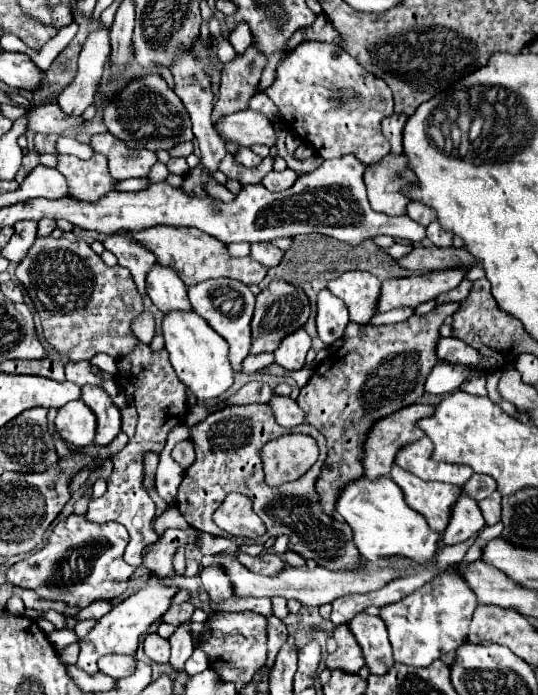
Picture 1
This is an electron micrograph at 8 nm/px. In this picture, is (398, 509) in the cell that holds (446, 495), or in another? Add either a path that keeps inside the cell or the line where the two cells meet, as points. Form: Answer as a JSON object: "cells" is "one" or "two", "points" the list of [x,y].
{"cells":"two","points":[[390,476],[401,488],[401,491],[403,491],[407,505],[420,516],[423,516],[431,529],[438,532]]}

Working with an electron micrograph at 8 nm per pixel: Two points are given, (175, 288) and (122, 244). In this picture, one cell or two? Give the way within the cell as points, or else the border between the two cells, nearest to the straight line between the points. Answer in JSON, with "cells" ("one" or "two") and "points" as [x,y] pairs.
{"cells":"two","points":[[146,295],[145,279],[148,273],[148,268],[151,268],[152,264],[155,264],[157,262]]}

